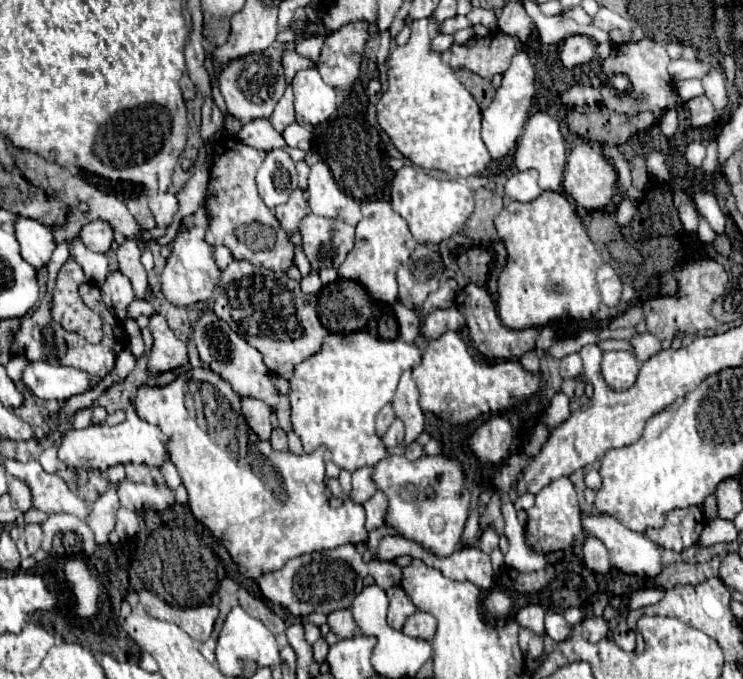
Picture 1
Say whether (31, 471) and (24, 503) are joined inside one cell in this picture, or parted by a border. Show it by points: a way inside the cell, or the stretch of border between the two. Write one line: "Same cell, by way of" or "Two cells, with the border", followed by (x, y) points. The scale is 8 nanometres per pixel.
Two cells, with the border (8, 476), (18, 478), (18, 480), (22, 480), (24, 484), (28, 485), (28, 488), (31, 492), (33, 507)

